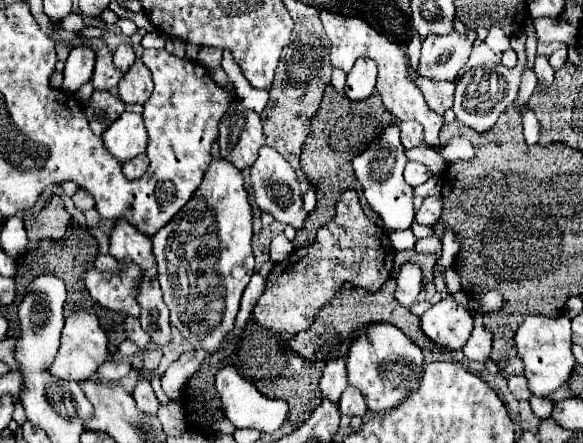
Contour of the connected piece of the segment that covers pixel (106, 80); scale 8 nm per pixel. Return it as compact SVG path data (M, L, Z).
M92 40L92 48L96 52L96 68L94 68L94 76L92 76L94 88L96 90L116 88L120 78L124 76L124 72L112 64L112 54L102 40Z

